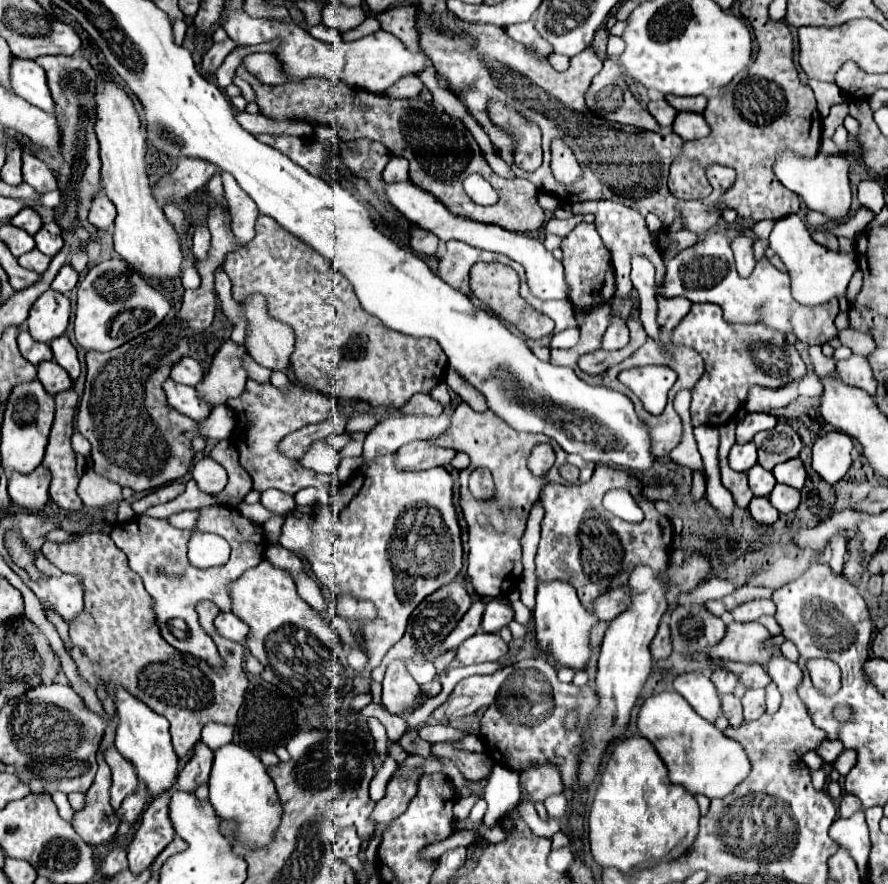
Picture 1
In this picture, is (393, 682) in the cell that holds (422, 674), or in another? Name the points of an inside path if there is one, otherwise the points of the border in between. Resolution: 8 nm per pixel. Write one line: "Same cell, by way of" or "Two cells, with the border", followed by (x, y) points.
Two cells, with the border (407, 662), (406, 665), (409, 669), (409, 672), (411, 673), (411, 676), (413, 676), (413, 678), (417, 681), (420, 687)

